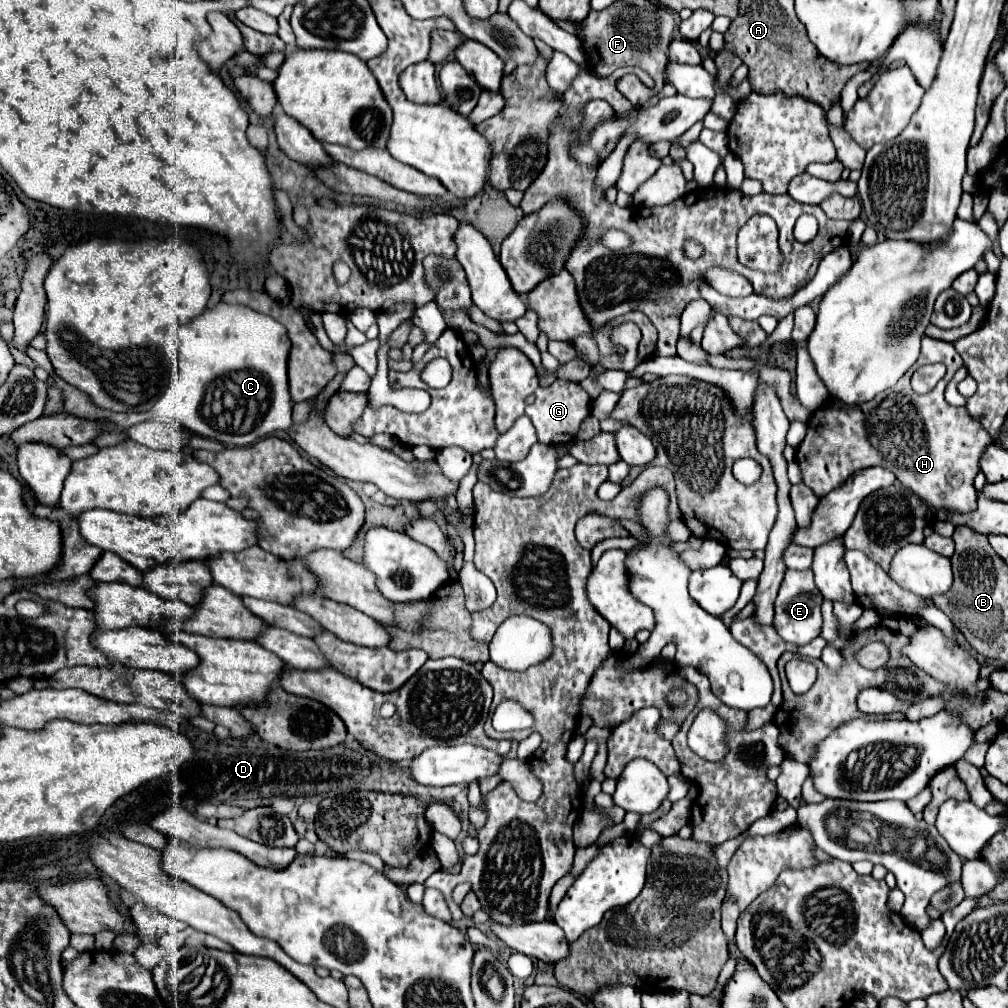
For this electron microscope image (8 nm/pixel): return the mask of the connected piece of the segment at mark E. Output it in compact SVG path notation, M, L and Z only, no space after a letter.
M786 570L784 582L780 586L778 598L776 598L776 616L774 616L774 628L778 632L778 636L786 642L792 644L808 644L810 640L814 640L820 634L822 628L822 612L820 612L820 604L822 604L822 596L820 590L816 588L814 580L812 580L812 570Z

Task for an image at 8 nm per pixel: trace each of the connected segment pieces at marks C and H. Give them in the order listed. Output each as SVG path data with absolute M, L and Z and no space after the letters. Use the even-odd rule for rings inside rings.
M220 302L212 310L206 310L202 316L184 324L180 328L180 340L176 378L166 390L170 396L170 414L176 424L226 446L248 446L274 430L288 430L292 426L292 400L286 378L290 340L280 322L246 306Z
M924 336L920 358L898 380L896 386L884 390L866 404L846 406L842 410L836 410L834 406L814 410L812 418L808 420L808 434L796 450L796 462L802 470L802 482L822 498L844 484L854 472L868 466L882 466L888 468L920 500L938 510L976 510L974 476L980 472L980 454L992 442L992 438L976 420L968 416L966 408L950 406L944 400L944 388L960 366L962 358L950 342ZM934 362L942 362L948 368L946 376L930 394L912 394L912 372L916 372L924 364Z

